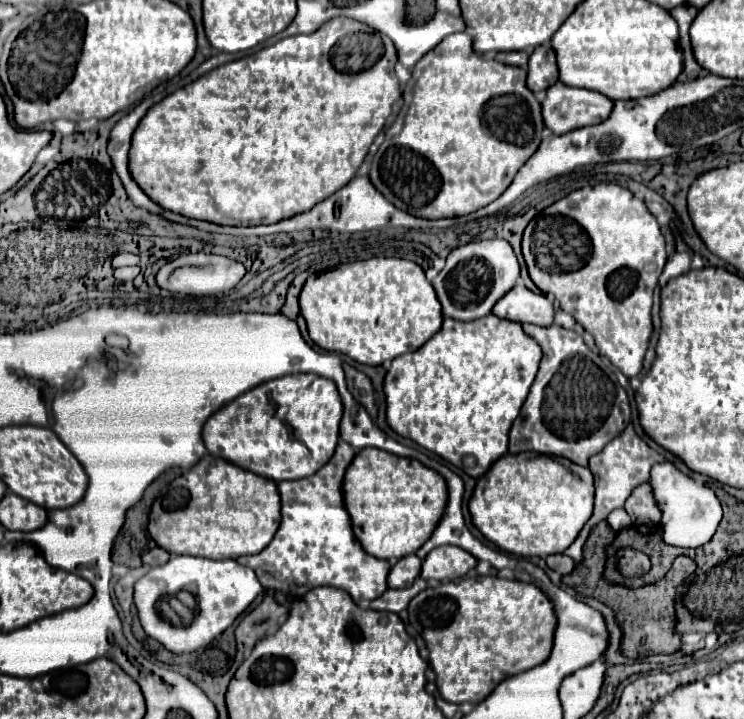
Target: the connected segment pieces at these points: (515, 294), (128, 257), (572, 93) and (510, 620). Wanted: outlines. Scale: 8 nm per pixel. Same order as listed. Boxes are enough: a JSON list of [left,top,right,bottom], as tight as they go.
[[492,282,554,326],[112,254,138,268],[542,82,612,134],[408,576,556,702]]

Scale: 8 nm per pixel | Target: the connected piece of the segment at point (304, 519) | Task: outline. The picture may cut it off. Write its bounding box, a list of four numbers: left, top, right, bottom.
[238,442,390,604]

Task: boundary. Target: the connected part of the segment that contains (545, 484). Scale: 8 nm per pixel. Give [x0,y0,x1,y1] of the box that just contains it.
[468,454,594,558]

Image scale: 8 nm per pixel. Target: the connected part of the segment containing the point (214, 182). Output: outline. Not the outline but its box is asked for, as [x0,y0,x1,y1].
[128,18,400,226]

